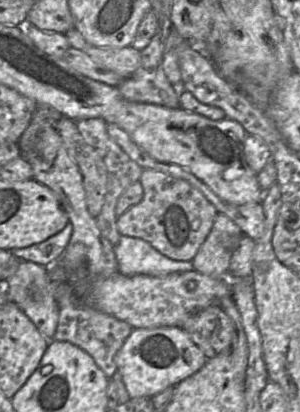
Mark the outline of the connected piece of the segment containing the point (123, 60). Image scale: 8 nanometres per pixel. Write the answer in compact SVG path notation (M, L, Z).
M76 29L67 31L65 36L71 47L84 52L104 69L123 79L131 76L140 64L140 51L131 45L122 48L97 47L86 42Z

